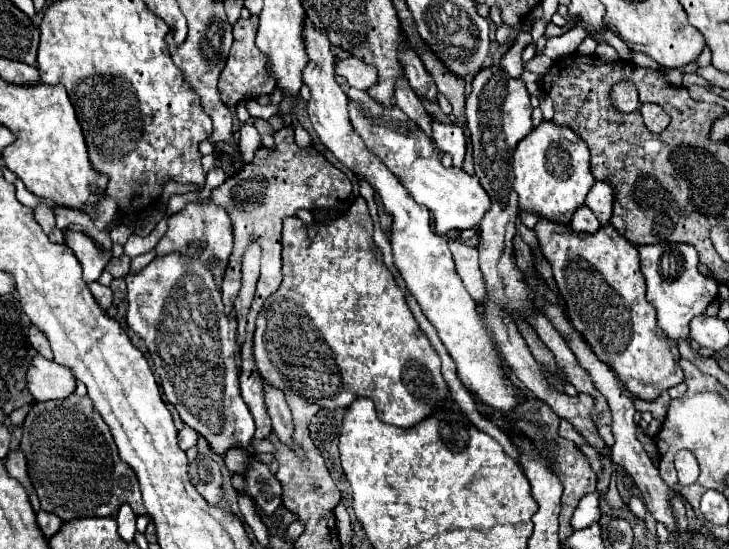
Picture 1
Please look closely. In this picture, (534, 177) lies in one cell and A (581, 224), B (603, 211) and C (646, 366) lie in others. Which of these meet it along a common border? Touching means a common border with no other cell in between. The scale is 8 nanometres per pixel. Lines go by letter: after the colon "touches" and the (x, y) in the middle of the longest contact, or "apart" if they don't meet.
A: touches (575, 212)
B: touches (588, 191)
C: touches (554, 221)

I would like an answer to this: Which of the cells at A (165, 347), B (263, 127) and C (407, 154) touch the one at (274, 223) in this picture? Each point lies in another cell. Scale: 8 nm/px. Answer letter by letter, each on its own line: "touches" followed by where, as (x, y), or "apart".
A: touches (246, 404)
B: touches (273, 142)
C: apart

